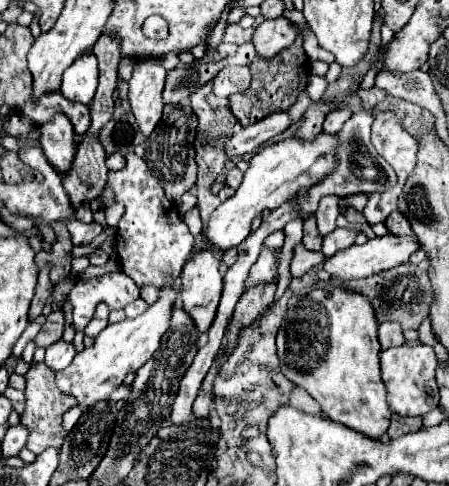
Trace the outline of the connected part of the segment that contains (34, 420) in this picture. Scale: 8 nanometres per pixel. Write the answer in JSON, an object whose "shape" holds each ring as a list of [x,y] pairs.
{"shape":[[[42,362],[42,364],[34,364],[30,366],[30,370],[26,372],[26,410],[20,418],[20,422],[30,430],[30,438],[26,442],[26,448],[34,454],[40,454],[44,448],[48,446],[56,446],[60,448],[62,446],[62,440],[64,436],[68,434],[64,428],[62,428],[62,414],[68,412],[72,406],[76,406],[76,398],[60,392],[54,384],[54,372]]]}

